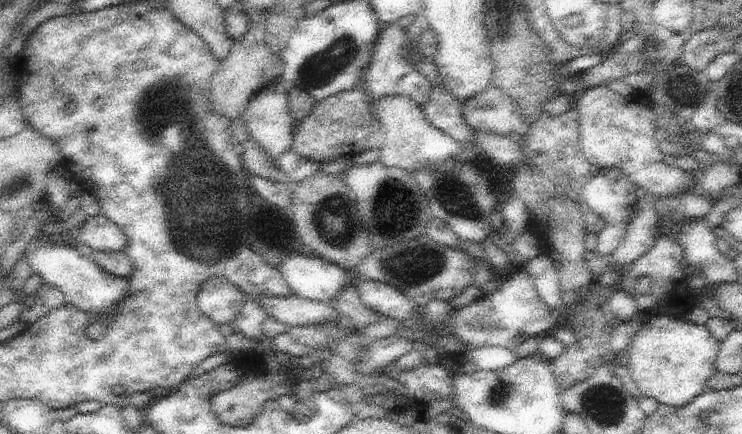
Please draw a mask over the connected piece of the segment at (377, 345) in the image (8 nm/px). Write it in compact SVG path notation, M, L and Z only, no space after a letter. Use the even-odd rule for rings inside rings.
M392 335L375 340L368 344L367 356L357 362L354 369L360 374L380 372L393 362L408 354L414 346L414 341L402 336Z

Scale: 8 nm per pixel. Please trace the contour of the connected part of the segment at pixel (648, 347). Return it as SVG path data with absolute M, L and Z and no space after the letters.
M651 314L629 344L622 360L627 364L628 379L634 380L642 395L661 404L685 407L707 390L708 380L717 371L720 345L706 325L670 315Z

